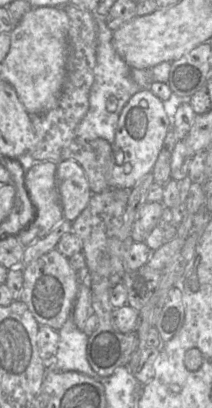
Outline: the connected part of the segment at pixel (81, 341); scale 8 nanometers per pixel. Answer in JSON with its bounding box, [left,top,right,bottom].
[54,316,100,380]

